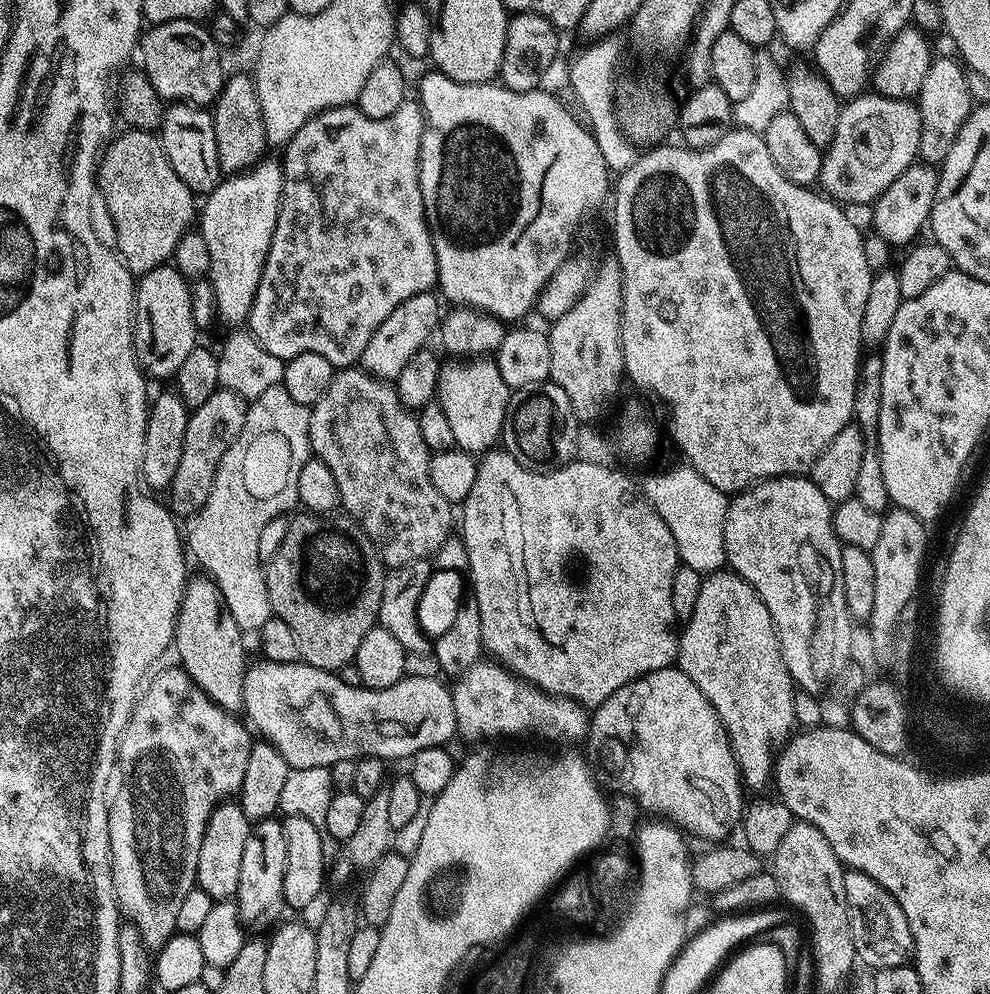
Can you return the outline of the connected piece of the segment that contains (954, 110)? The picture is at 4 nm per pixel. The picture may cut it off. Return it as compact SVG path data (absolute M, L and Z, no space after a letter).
M937 55L930 70L926 70L922 90L914 103L922 122L922 130L918 134L919 159L925 164L943 165L946 154L950 154L954 147L954 138L958 138L958 130L962 130L962 122L966 122L974 107L965 65L959 59Z

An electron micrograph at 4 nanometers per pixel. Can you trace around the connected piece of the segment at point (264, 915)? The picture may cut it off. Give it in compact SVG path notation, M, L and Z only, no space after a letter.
M276 818L255 821L248 829L246 850L242 850L242 878L238 878L238 890L235 894L240 905L241 920L275 925L281 919L279 916L284 904L285 874L286 834L283 823Z

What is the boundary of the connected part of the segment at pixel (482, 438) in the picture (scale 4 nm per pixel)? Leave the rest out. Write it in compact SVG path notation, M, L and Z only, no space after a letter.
M488 358L445 363L440 369L436 400L446 410L446 419L454 430L456 447L464 452L483 454L497 447L504 430L510 390L498 374L498 366Z

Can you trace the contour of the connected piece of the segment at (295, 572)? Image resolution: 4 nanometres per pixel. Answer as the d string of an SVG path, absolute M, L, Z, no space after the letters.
M309 511L303 515L291 517L272 561L267 561L268 601L273 617L293 631L300 659L335 672L355 661L362 638L377 627L386 565L357 517Z

